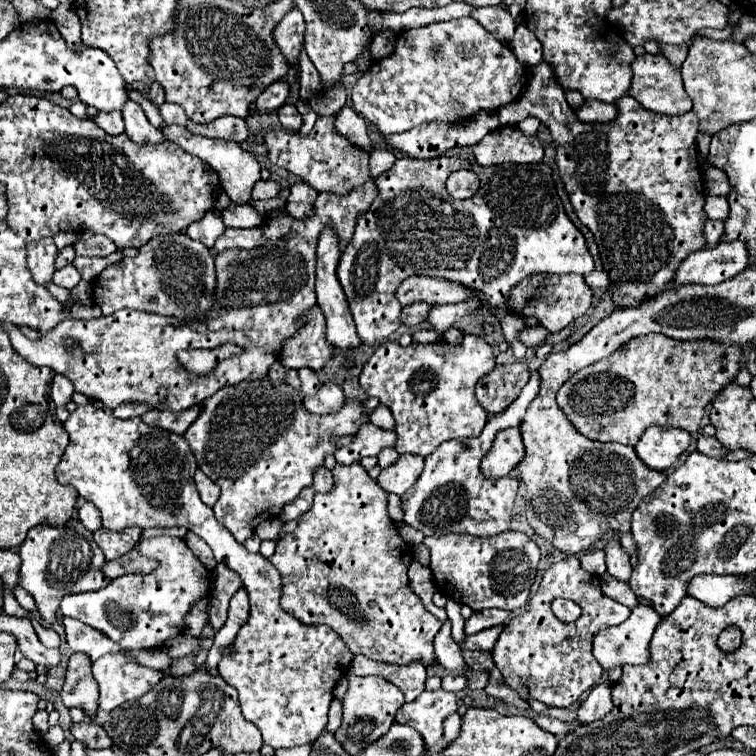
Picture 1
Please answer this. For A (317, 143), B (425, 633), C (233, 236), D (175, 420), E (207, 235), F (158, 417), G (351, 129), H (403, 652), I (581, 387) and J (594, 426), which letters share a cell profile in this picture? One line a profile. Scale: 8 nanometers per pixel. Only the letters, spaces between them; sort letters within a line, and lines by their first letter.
A
B H
C
D F
E
G
I J

